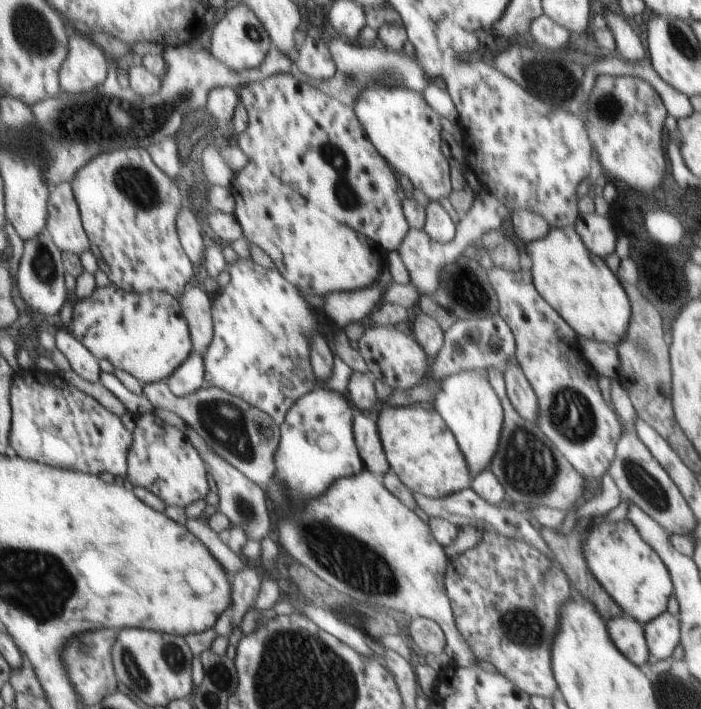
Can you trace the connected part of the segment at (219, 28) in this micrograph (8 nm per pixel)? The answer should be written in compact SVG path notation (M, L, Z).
M247 5L233 7L218 21L211 31L209 48L214 58L235 71L246 71L260 67L270 51L270 36L265 25Z

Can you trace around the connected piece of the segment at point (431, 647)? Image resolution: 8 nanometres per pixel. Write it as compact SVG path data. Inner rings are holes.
M415 617L410 624L409 643L419 653L440 654L445 650L445 634L440 625L428 617Z

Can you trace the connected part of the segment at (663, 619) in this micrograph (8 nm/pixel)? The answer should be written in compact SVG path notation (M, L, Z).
M663 612L656 619L644 624L644 629L649 651L659 661L672 656L674 648L681 642L679 617L671 615L669 612Z

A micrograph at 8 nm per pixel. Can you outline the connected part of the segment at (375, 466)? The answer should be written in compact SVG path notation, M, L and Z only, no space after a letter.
M360 412L354 413L353 432L356 435L357 448L364 460L365 469L372 474L385 475L391 470L378 432L375 416Z

